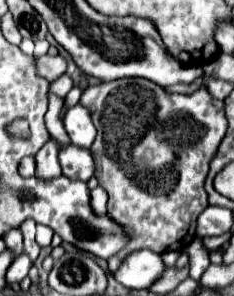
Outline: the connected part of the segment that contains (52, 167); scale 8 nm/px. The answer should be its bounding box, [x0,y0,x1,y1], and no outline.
[35,138,61,178]

